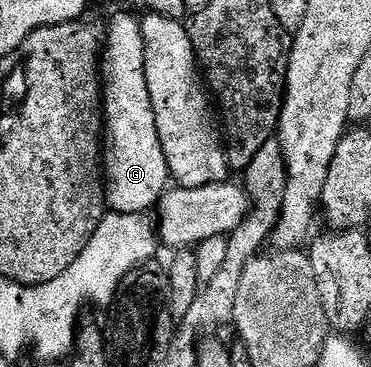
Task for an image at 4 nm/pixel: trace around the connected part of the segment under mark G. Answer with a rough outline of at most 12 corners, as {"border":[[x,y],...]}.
{"border":[[114,18],[100,54],[111,211],[168,189],[142,28]]}

